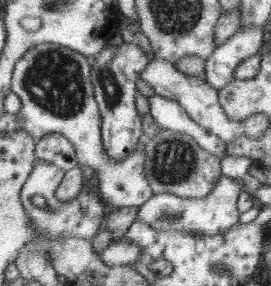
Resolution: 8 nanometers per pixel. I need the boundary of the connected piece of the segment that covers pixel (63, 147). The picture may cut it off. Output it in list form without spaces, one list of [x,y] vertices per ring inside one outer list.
[[[48,134],[38,139],[36,158],[57,165],[64,172],[80,166],[76,148],[63,134]]]

